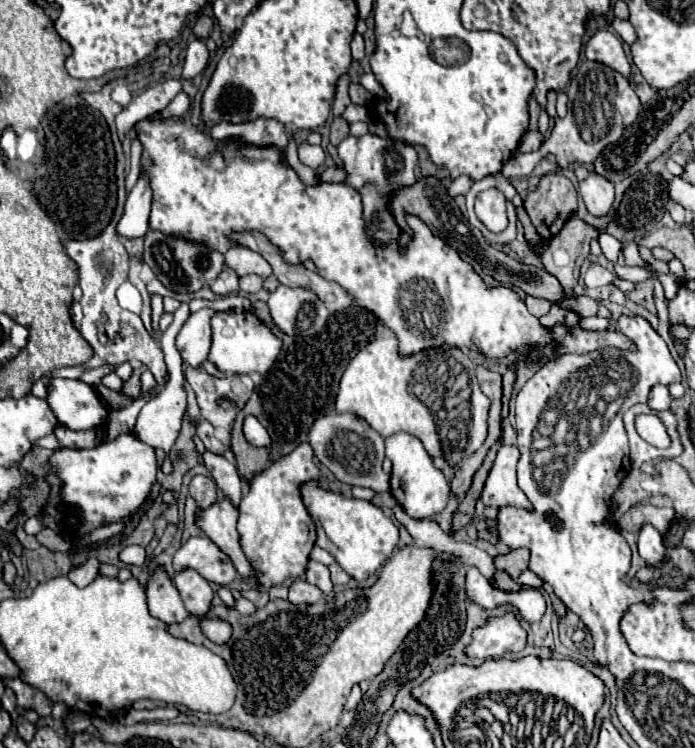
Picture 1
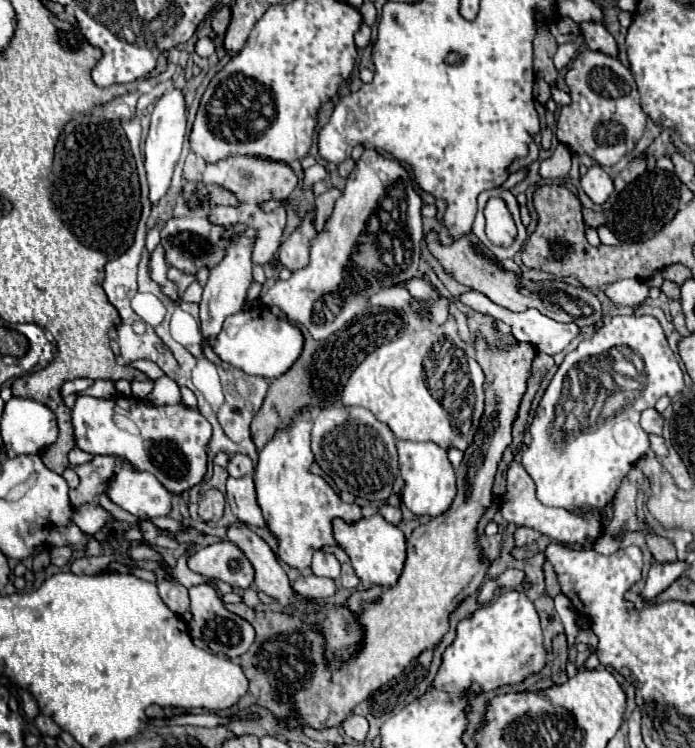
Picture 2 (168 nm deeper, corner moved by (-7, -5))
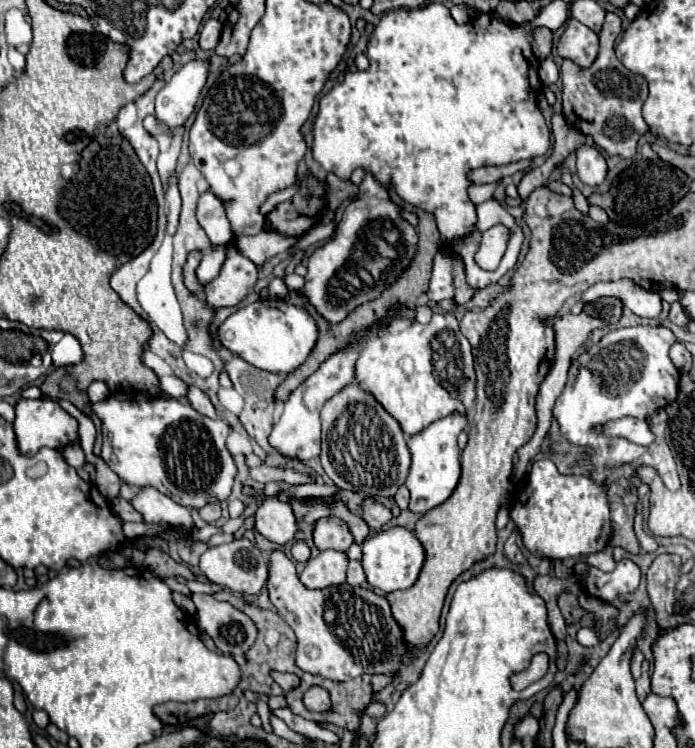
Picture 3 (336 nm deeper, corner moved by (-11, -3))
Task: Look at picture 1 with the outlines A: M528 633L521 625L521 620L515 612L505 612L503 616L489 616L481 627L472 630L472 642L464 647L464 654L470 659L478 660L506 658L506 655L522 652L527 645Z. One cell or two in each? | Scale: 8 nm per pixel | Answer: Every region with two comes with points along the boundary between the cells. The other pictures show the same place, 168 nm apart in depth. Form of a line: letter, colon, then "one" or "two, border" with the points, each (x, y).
A: one

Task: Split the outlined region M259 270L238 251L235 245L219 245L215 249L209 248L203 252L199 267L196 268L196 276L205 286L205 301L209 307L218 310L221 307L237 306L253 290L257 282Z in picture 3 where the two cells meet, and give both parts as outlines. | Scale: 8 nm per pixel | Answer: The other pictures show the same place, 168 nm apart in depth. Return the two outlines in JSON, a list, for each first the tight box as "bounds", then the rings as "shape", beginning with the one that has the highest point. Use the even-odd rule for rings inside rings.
[{"bounds":[196,245,227,286],"shape":[[[219,245],[215,249],[209,248],[203,252],[196,276],[204,286],[213,281],[220,274],[224,261],[227,258],[227,245]]]},{"bounds":[205,246,258,310],"shape":[[[227,246],[227,258],[222,268],[220,268],[220,274],[205,286],[205,301],[208,302],[209,307],[215,310],[221,307],[237,306],[255,287],[258,271],[257,265],[252,263],[250,259],[244,257],[244,255],[238,251],[237,246]]]}]

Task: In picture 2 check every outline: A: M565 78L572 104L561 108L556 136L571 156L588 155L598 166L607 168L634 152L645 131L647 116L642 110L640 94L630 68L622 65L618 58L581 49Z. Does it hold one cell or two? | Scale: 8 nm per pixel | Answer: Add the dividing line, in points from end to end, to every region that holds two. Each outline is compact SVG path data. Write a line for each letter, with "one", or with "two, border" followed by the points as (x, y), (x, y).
A: one

